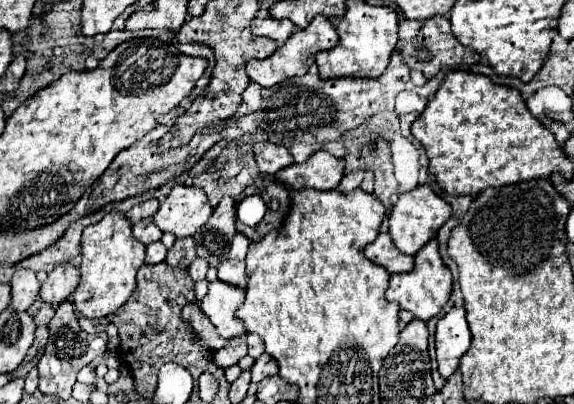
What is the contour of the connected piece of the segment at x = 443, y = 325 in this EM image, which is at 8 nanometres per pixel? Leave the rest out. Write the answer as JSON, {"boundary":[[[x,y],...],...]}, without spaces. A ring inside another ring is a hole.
{"boundary":[[[465,308],[449,310],[437,322],[437,334],[435,334],[439,374],[443,378],[449,378],[459,368],[459,358],[467,352],[469,344],[471,344],[471,332],[465,320]]]}

